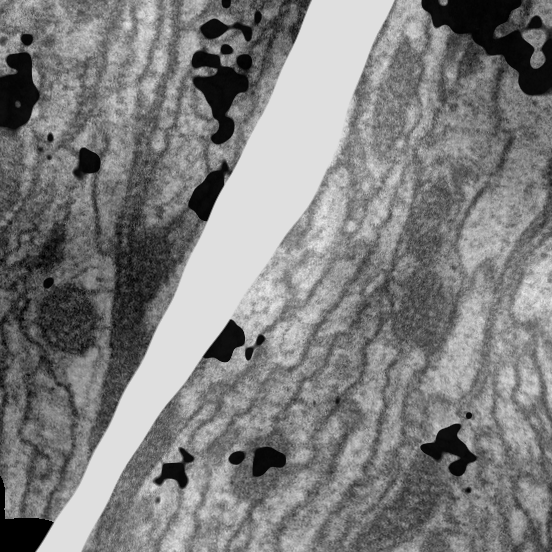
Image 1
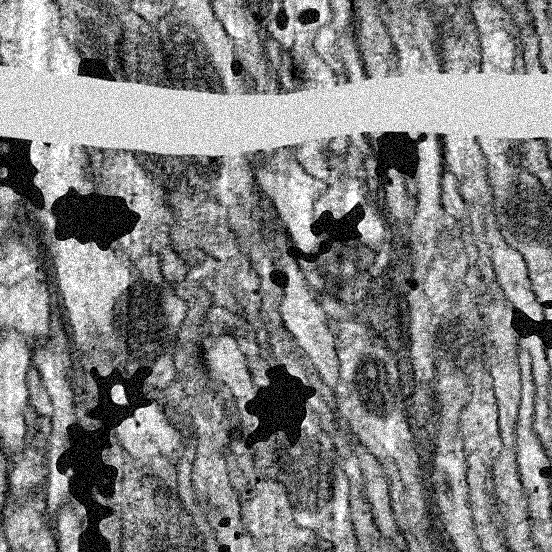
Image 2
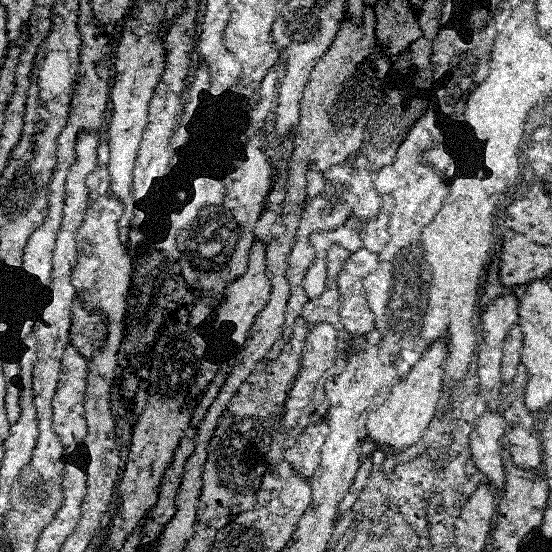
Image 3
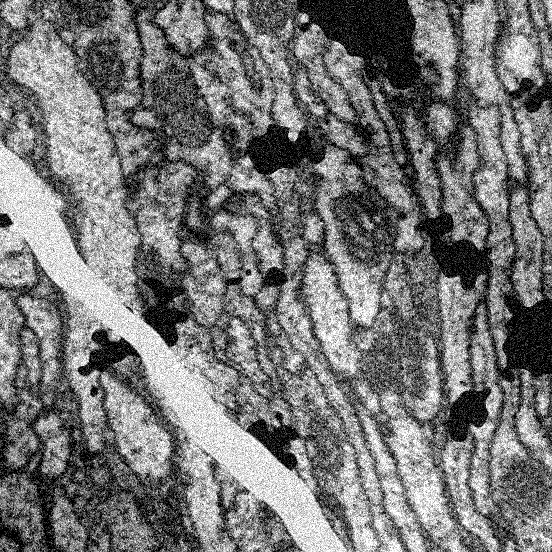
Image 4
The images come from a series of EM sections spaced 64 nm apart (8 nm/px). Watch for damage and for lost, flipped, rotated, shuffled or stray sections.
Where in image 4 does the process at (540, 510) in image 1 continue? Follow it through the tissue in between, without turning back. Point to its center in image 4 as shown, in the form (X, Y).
(56, 446)

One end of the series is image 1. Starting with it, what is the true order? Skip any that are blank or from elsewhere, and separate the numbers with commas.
1, 2, 3, 4

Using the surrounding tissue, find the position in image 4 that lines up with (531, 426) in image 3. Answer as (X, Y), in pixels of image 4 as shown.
(9, 434)

